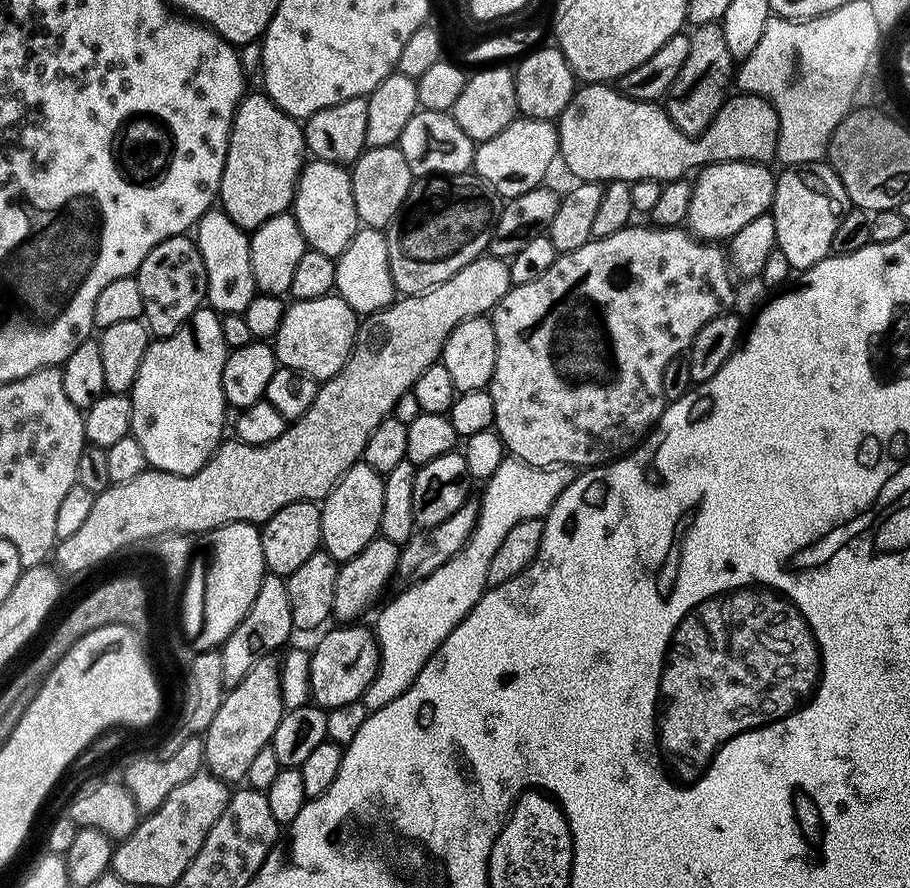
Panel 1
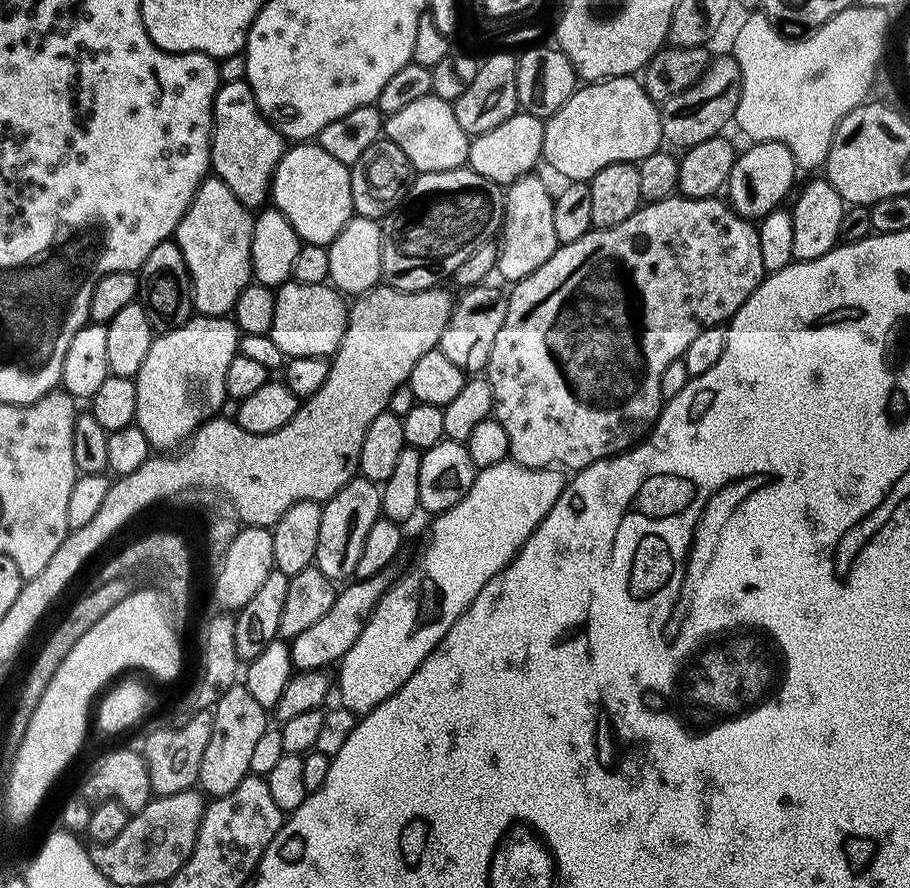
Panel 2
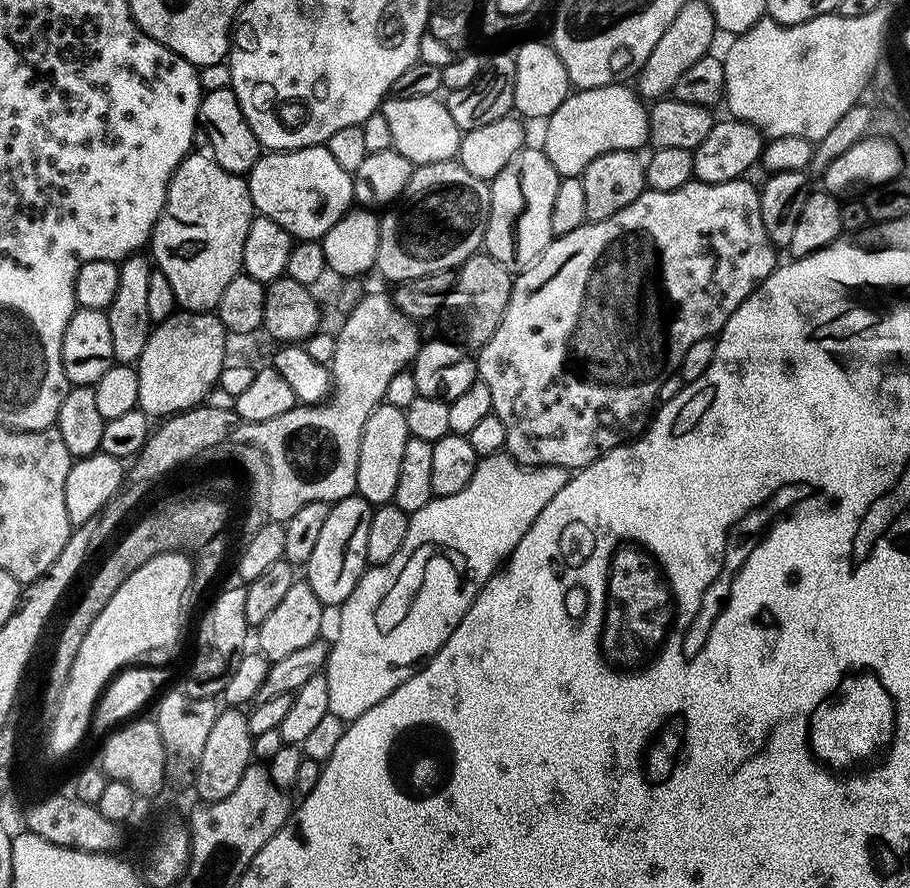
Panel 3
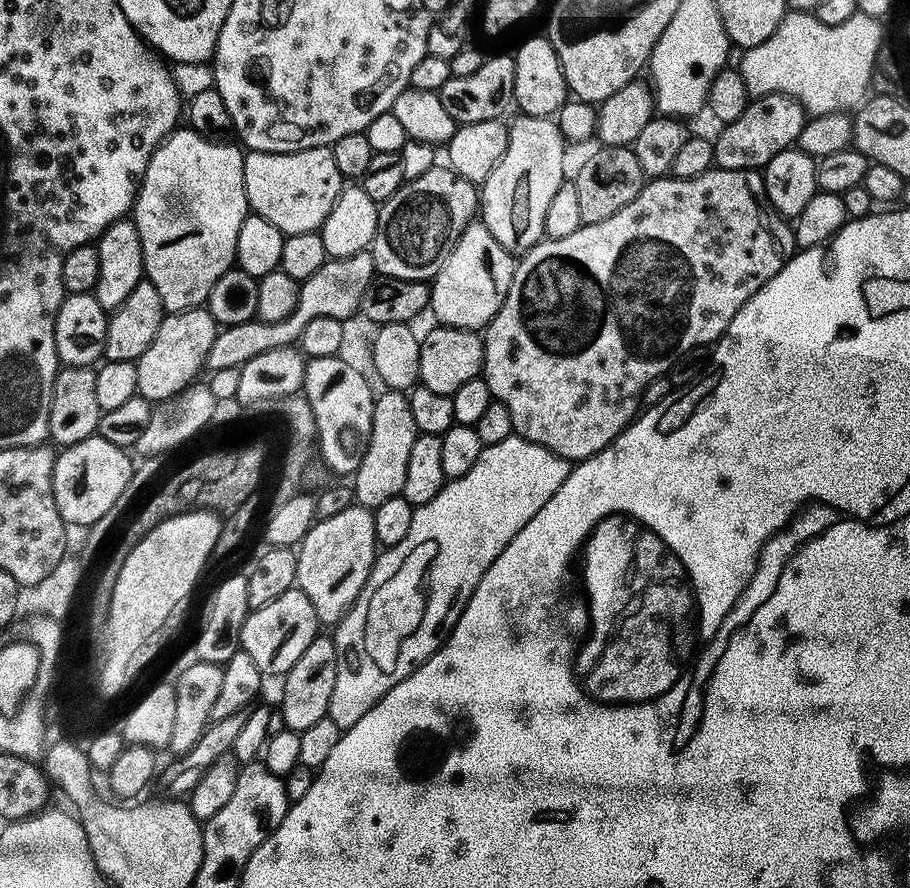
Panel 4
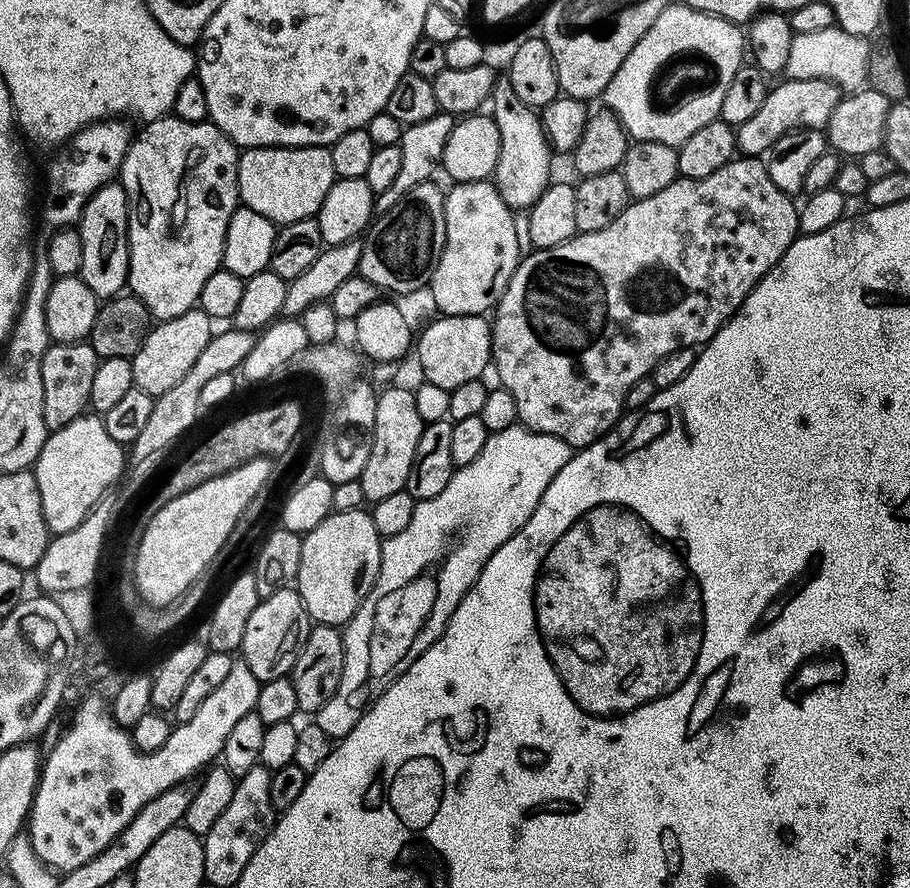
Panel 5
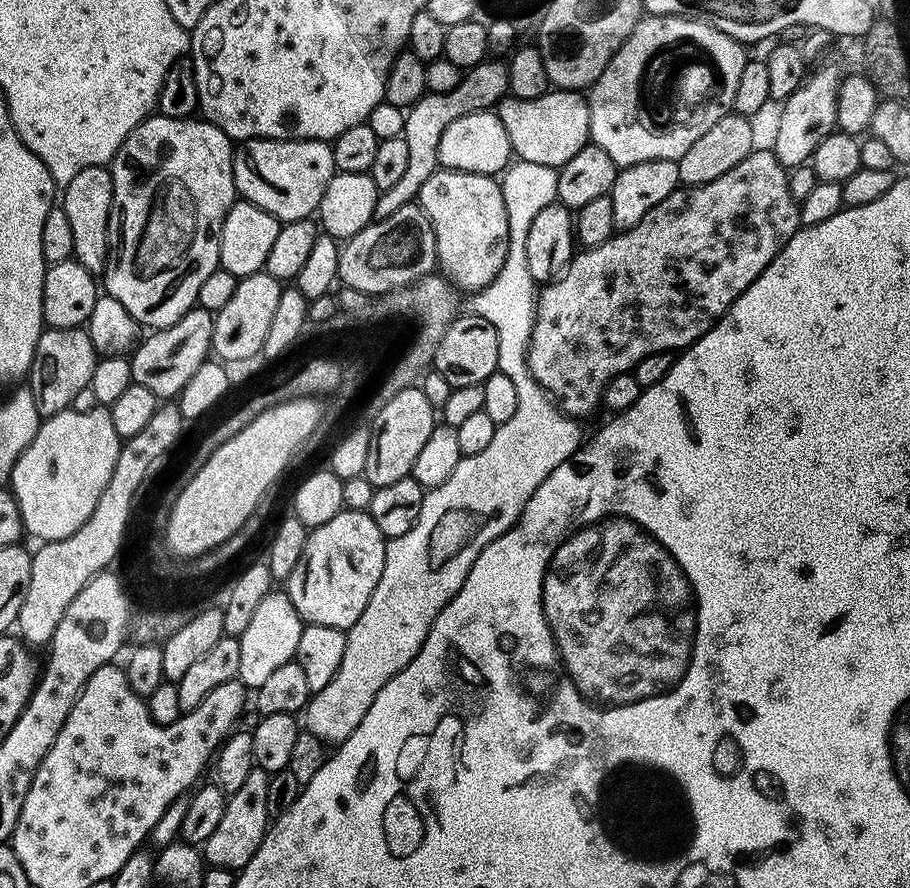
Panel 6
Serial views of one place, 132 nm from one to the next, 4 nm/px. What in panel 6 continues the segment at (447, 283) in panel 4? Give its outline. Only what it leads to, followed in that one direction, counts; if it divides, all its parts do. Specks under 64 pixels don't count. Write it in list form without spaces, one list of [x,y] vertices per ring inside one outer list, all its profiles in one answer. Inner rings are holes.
[[[437,170],[422,184],[418,203],[431,218],[432,229],[436,231],[436,259],[439,271],[461,293],[477,294],[491,287],[506,262],[508,250],[507,210],[503,202],[501,181],[496,176],[477,172]]]

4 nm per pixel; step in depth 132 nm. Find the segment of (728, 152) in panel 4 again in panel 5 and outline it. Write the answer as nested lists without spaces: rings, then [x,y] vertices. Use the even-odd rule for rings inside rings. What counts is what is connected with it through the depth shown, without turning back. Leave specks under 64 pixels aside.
[[[784,78],[781,81],[781,84],[773,83],[767,89],[762,106],[736,128],[736,151],[741,157],[763,157],[788,132],[795,132],[797,129],[823,129],[830,114],[834,114],[834,106],[842,99],[841,89],[828,80]]]

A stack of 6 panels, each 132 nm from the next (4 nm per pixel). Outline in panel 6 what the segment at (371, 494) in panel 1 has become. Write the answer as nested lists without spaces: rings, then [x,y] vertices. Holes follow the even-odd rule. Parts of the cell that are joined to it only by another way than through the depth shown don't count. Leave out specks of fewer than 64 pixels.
[[[341,510],[330,522],[311,529],[302,558],[286,581],[286,594],[300,619],[305,624],[352,628],[362,618],[362,610],[366,610],[366,602],[370,602],[370,594],[382,578],[385,543],[385,536],[366,510]]]

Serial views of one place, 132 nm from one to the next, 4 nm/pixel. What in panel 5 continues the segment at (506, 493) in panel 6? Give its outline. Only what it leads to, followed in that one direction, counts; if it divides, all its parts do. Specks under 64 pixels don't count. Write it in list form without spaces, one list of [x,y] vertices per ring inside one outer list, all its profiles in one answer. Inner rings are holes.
[[[523,426],[493,432],[474,462],[453,471],[442,494],[417,503],[414,518],[410,518],[402,534],[389,536],[381,543],[376,581],[343,629],[346,662],[342,682],[338,682],[338,690],[334,690],[330,702],[314,713],[314,722],[322,726],[328,736],[343,738],[350,734],[350,730],[358,726],[362,714],[368,711],[369,704],[438,639],[488,559],[527,522],[530,514],[534,514],[542,494],[546,494],[546,486],[550,486],[558,470],[570,462],[573,454],[572,447],[562,442],[562,438],[532,432]]]

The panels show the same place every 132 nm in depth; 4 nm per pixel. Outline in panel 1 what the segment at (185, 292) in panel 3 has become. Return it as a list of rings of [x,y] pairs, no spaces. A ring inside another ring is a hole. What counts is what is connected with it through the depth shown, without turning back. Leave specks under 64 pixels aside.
[[[209,210],[194,229],[196,249],[202,254],[202,262],[208,275],[207,303],[213,312],[245,313],[258,289],[250,270],[250,236],[239,228],[223,210]]]

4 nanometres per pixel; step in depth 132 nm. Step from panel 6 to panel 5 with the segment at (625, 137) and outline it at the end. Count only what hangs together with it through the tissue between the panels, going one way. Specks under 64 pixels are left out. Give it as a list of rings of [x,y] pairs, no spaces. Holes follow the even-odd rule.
[[[682,2],[669,3],[668,7],[658,14],[654,26],[642,34],[638,46],[626,54],[626,62],[618,66],[618,74],[610,78],[602,100],[606,108],[620,120],[621,126],[633,141],[662,142],[678,146],[695,134],[706,122],[717,119],[722,110],[722,102],[734,82],[734,76],[746,60],[746,36],[741,25],[715,16],[702,10],[694,10]],[[676,52],[684,52],[686,60],[696,52],[704,52],[718,66],[716,88],[710,90],[710,82],[690,82],[686,86],[708,86],[704,92],[650,92],[650,80],[662,62]],[[745,56],[745,58],[744,58]],[[668,96],[668,98],[662,98]],[[674,96],[674,98],[672,98]]]

